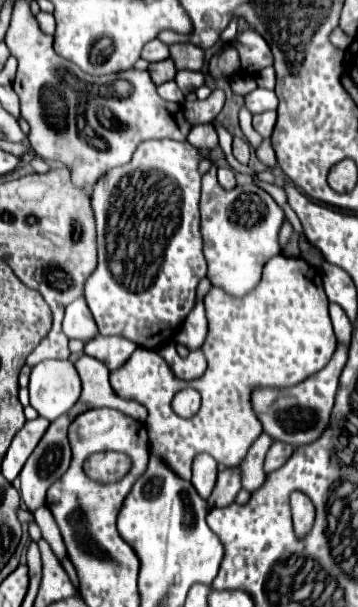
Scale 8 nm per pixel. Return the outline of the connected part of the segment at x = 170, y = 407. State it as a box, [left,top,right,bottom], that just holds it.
[110,257,336,479]

